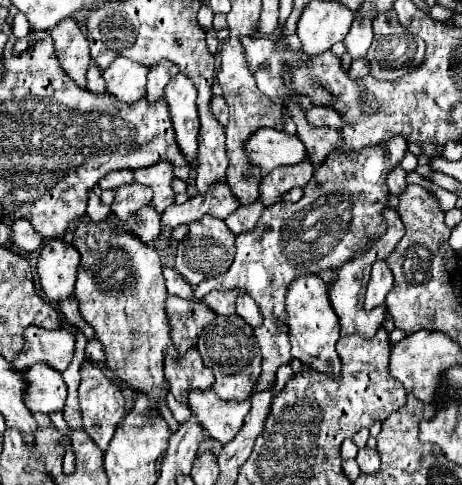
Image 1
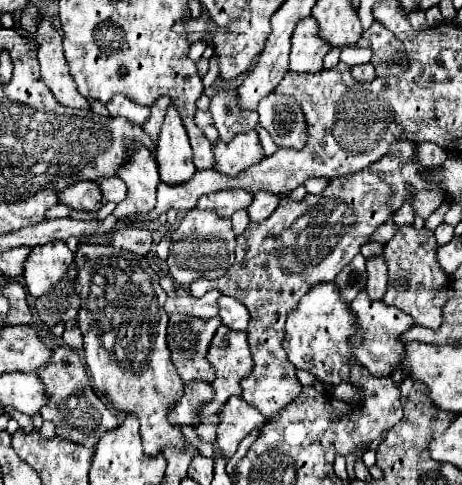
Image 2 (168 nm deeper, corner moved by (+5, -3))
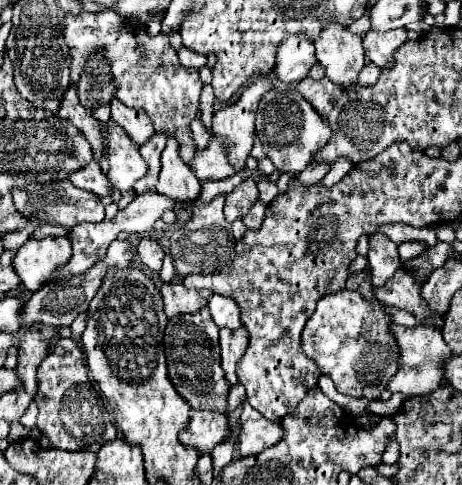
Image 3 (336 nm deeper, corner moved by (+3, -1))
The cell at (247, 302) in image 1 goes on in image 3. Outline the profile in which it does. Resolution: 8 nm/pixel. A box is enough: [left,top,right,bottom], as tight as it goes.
[208,294,242,330]

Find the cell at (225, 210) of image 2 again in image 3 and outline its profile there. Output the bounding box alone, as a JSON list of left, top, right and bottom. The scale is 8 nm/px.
[224,178,258,222]

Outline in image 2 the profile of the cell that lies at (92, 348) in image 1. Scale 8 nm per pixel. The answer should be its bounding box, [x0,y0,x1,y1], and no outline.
[62,326,83,349]

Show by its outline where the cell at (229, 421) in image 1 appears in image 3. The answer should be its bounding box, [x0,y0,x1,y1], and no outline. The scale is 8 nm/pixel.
[238,402,284,456]

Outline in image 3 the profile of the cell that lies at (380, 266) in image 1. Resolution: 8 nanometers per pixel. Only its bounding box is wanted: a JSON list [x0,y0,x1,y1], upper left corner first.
[368,234,402,286]

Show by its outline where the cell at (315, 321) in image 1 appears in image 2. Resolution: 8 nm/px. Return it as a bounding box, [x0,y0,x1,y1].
[284,284,354,384]

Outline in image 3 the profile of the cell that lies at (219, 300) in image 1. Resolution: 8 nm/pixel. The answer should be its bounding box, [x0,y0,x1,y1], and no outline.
[160,282,214,318]

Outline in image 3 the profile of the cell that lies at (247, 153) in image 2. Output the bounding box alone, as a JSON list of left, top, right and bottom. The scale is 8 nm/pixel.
[190,138,234,184]

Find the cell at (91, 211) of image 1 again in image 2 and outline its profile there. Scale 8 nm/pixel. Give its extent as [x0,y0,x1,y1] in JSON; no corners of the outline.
[114,148,160,218]

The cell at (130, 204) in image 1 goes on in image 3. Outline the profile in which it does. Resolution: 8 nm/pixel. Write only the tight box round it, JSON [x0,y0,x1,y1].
[68,162,110,196]

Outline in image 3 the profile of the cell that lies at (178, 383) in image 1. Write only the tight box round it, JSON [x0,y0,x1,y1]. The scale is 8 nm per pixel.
[180,410,230,454]

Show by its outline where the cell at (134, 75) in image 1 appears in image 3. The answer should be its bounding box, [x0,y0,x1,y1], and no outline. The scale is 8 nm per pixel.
[110,98,154,146]

